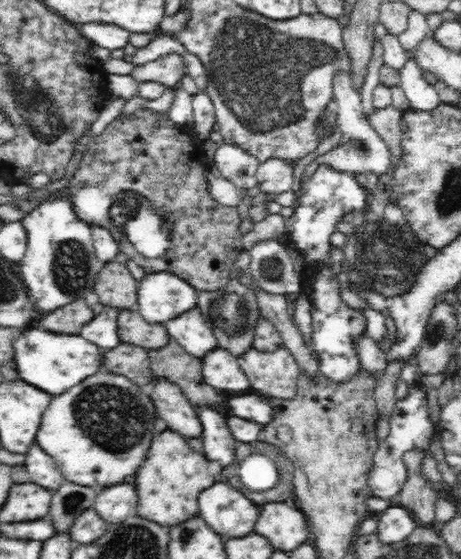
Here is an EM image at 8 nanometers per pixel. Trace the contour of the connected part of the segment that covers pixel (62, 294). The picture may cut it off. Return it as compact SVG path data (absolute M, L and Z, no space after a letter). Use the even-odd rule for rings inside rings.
M48 198L20 221L26 229L26 256L20 259L24 286L34 298L38 314L66 306L94 290L94 282L105 264L96 258L91 226L76 217L67 198Z

